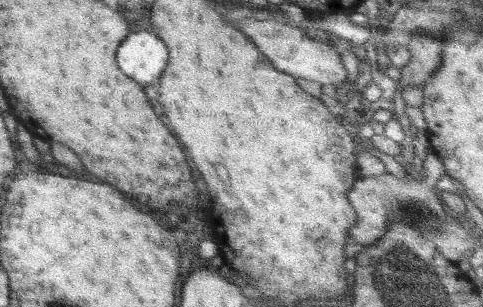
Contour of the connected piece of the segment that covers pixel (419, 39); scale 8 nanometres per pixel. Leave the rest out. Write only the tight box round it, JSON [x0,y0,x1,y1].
[397,31,442,88]

